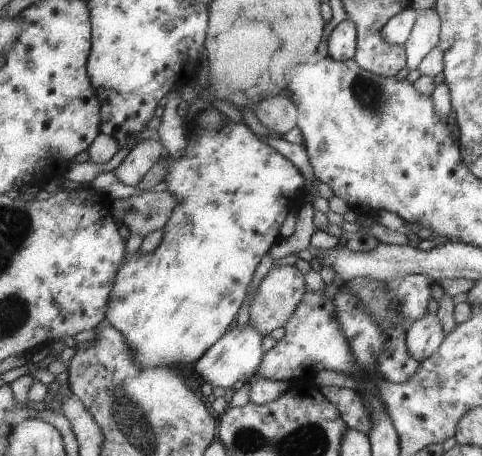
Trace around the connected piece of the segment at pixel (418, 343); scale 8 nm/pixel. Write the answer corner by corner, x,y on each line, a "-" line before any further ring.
438,313
426,314
411,326
411,330
408,330
409,352
413,358
418,358
419,362
425,362
438,352
446,336
446,330
439,320

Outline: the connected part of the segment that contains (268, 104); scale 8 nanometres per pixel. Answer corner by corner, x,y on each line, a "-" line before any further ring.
283,94
273,98
265,98
255,108
255,114
263,126
266,129
271,128
281,137
293,126
299,126
298,112
297,105

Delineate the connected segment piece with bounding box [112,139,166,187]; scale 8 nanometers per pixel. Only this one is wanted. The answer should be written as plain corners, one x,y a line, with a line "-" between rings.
145,139
125,156
125,160
112,173
121,184
136,187
155,166
155,162
159,162
159,158
165,155
165,146
161,141

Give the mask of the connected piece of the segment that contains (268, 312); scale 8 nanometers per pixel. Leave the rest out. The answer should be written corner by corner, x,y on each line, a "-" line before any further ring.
275,265
269,274
263,278
259,290
255,290
255,296
251,298
251,320
249,325
255,326
263,336
269,336
277,328
285,328
295,310
299,308
299,302
307,294
305,286
305,274
295,265

